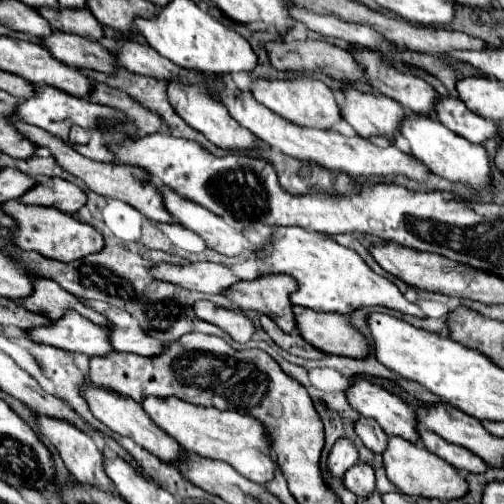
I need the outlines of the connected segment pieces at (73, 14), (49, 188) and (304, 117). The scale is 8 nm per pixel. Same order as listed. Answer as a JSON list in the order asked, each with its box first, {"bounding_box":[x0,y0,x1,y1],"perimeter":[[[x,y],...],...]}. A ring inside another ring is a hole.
[{"bounding_box":[39,9,103,41],"perimeter":[[[39,9],[39,13],[53,25],[53,29],[61,29],[61,33],[73,33],[79,37],[87,37],[93,41],[103,41],[103,25],[89,13],[89,9]]]},{"bounding_box":[19,177,87,213],"perimeter":[[[53,177],[53,179],[49,179],[49,185],[41,183],[41,181],[35,183],[33,189],[29,189],[25,195],[19,197],[19,201],[25,205],[55,207],[63,213],[77,213],[85,205],[87,197],[77,185],[73,185],[65,179]]]},{"bounding_box":[251,77,343,131],"perimeter":[[[297,77],[297,79],[289,79],[289,81],[257,79],[251,83],[251,93],[259,103],[263,103],[273,113],[277,113],[279,117],[283,117],[295,125],[329,131],[329,129],[333,129],[335,123],[343,121],[341,109],[335,101],[333,91],[323,81],[317,81],[317,79],[309,79],[309,77]]]}]

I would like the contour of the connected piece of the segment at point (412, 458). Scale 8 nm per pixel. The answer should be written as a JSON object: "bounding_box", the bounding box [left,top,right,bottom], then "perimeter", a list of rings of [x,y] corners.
{"bounding_box":[383,437,467,501],"perimeter":[[[389,437],[387,449],[383,451],[383,465],[387,479],[405,495],[419,495],[419,497],[437,497],[441,501],[457,499],[467,493],[467,481],[443,459],[419,447],[417,443],[405,441],[403,437]]]}

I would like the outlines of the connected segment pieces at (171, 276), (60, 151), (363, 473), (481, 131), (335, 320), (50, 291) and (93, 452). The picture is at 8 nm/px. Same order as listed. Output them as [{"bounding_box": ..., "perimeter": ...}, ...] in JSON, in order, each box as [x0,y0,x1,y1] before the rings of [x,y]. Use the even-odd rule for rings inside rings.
[{"bounding_box":[149,263,239,293],"perimeter":[[[155,263],[149,267],[149,271],[151,277],[159,281],[167,281],[177,287],[195,289],[203,293],[221,293],[223,289],[239,281],[237,275],[233,275],[227,267],[217,263]]]},{"bounding_box":[9,117,175,223],"perimeter":[[[9,117],[9,123],[15,125],[15,129],[19,129],[29,141],[33,141],[37,147],[47,147],[53,155],[53,159],[57,161],[57,165],[61,165],[67,173],[79,177],[87,189],[91,189],[93,193],[99,193],[103,197],[111,197],[111,199],[119,199],[129,203],[131,207],[135,207],[137,211],[141,211],[145,217],[155,219],[155,221],[163,221],[163,223],[175,223],[173,217],[167,213],[161,195],[157,193],[157,189],[153,185],[149,185],[147,173],[139,167],[131,167],[131,165],[117,165],[117,163],[105,163],[105,161],[93,161],[89,157],[83,157],[81,153],[77,153],[69,143],[63,143],[59,137],[35,127],[35,125],[27,125],[19,119]]]},{"bounding_box":[343,463,375,499],"perimeter":[[[357,463],[353,465],[345,477],[343,477],[345,487],[355,493],[359,499],[365,499],[369,495],[375,493],[375,473],[371,469],[371,465],[367,463]]]},{"bounding_box":[437,97,501,143],"perimeter":[[[453,97],[437,101],[437,119],[471,143],[483,143],[491,137],[501,135],[497,123],[479,117],[477,113],[469,111],[463,101]]]},{"bounding_box":[293,305,369,357],"perimeter":[[[299,305],[293,307],[293,315],[299,335],[313,347],[347,357],[365,357],[369,353],[367,339],[347,323],[345,315],[317,313]]]},{"bounding_box":[17,277,109,327],"perimeter":[[[33,277],[33,293],[29,297],[17,299],[17,305],[25,307],[29,311],[41,313],[43,317],[49,317],[53,321],[59,319],[65,309],[75,309],[79,315],[93,321],[95,325],[101,325],[101,327],[109,325],[109,321],[101,313],[83,305],[75,295],[67,293],[55,281],[45,279],[45,277]]]},{"bounding_box":[37,417,115,493],"perimeter":[[[51,417],[37,419],[39,431],[57,447],[61,459],[77,481],[85,481],[87,485],[105,489],[107,493],[115,493],[113,483],[103,469],[103,453],[89,435],[85,435],[67,421]]]}]

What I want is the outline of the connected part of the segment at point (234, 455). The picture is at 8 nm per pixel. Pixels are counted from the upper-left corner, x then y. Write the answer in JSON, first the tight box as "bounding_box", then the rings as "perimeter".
{"bounding_box":[143,397,275,485],"perimeter":[[[147,397],[143,401],[143,409],[149,413],[149,417],[153,417],[155,425],[165,429],[165,433],[169,433],[169,437],[173,437],[183,449],[201,457],[225,461],[253,483],[263,485],[273,479],[275,467],[269,455],[269,441],[265,439],[265,429],[257,419],[241,415],[237,411],[197,407],[179,397]]]}

